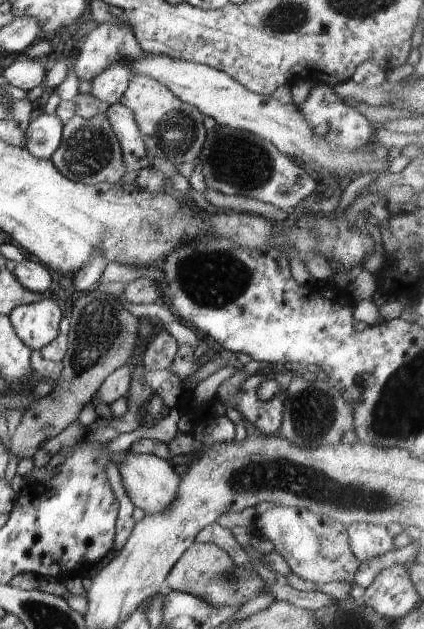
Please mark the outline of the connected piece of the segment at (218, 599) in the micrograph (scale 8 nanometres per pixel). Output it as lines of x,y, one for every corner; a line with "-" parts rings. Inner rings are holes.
195,541
173,565
166,578
167,590
198,596
216,609
240,607
251,598
265,591
265,581
249,560
246,565
236,566
228,552
213,543

